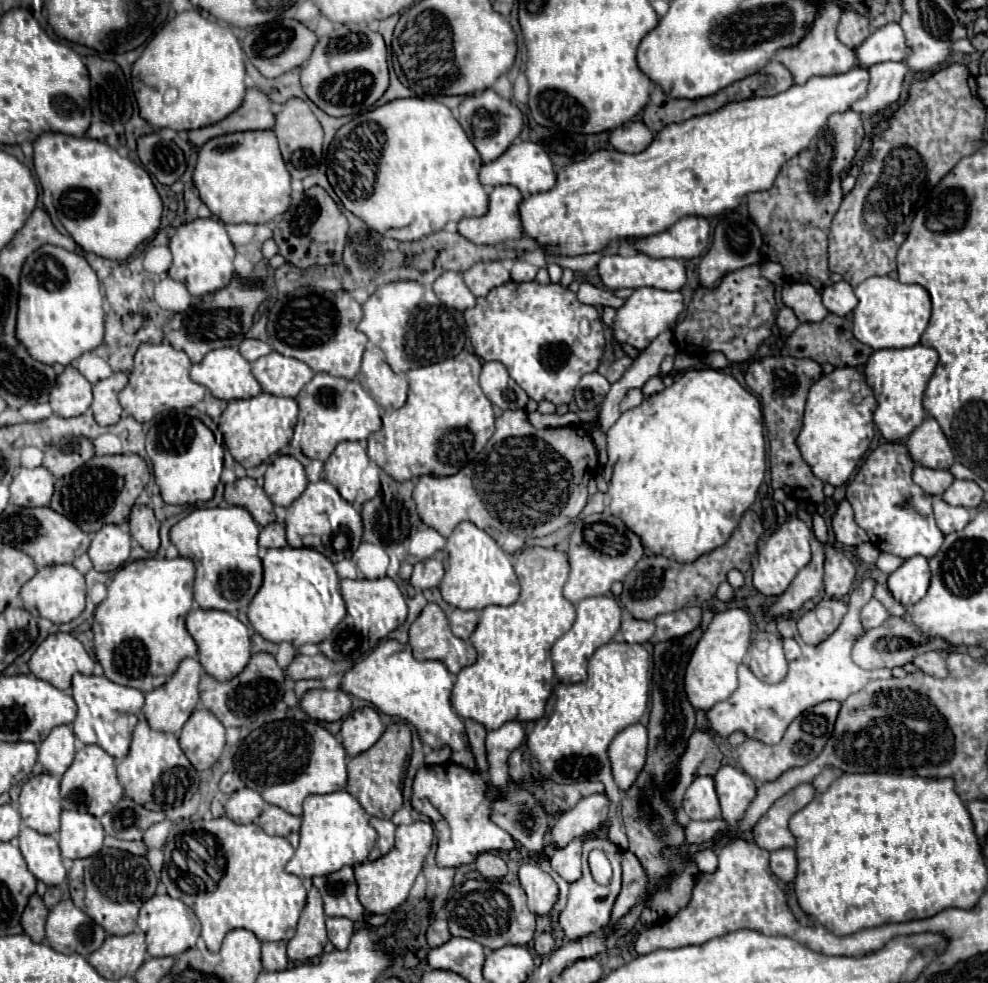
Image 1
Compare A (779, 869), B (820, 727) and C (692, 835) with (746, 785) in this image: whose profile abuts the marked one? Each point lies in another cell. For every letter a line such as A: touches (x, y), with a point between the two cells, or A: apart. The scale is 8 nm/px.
A: apart
B: touches (745, 773)
C: touches (724, 820)

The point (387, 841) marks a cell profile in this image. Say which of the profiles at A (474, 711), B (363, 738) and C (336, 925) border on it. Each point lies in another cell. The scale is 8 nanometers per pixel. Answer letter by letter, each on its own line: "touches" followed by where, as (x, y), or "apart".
A: apart
B: apart
C: apart

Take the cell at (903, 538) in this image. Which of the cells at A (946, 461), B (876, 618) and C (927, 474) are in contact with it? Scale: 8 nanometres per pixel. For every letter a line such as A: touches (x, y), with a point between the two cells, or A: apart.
A: touches (909, 453)
B: apart
C: touches (919, 485)

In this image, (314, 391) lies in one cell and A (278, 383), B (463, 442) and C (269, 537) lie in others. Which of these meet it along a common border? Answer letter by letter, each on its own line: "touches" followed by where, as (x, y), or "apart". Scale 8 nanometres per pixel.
A: touches (305, 385)
B: touches (374, 431)
C: apart

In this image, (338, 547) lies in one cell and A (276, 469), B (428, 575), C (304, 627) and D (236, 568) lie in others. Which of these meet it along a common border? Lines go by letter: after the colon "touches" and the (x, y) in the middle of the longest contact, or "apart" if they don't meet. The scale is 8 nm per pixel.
A: touches (299, 496)
B: apart
C: touches (314, 548)
D: apart

